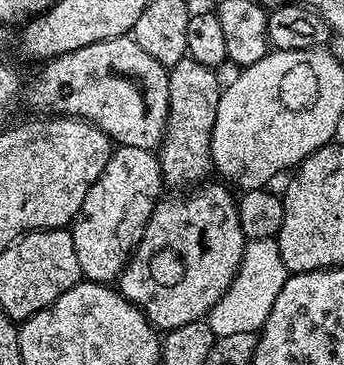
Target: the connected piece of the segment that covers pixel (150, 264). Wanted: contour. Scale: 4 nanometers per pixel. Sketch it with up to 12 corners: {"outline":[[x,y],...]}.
{"outline":[[236,195],[164,197],[118,276],[160,332],[206,319],[245,239]]}

